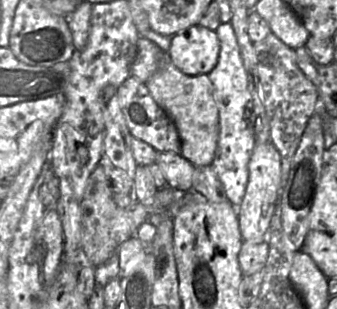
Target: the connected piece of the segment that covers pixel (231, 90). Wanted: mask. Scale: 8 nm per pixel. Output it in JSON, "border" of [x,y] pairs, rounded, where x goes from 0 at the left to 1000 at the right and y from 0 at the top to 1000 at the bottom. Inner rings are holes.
{"border":[[[656,74],[641,94],[653,136],[647,201],[617,249],[635,285],[635,317],[650,362],[650,443],[629,540],[659,592],[671,634],[694,667],[709,667],[724,641],[739,576],[736,528],[760,466],[748,385],[748,307],[736,285],[736,236],[727,227],[703,123],[685,74]]]}

